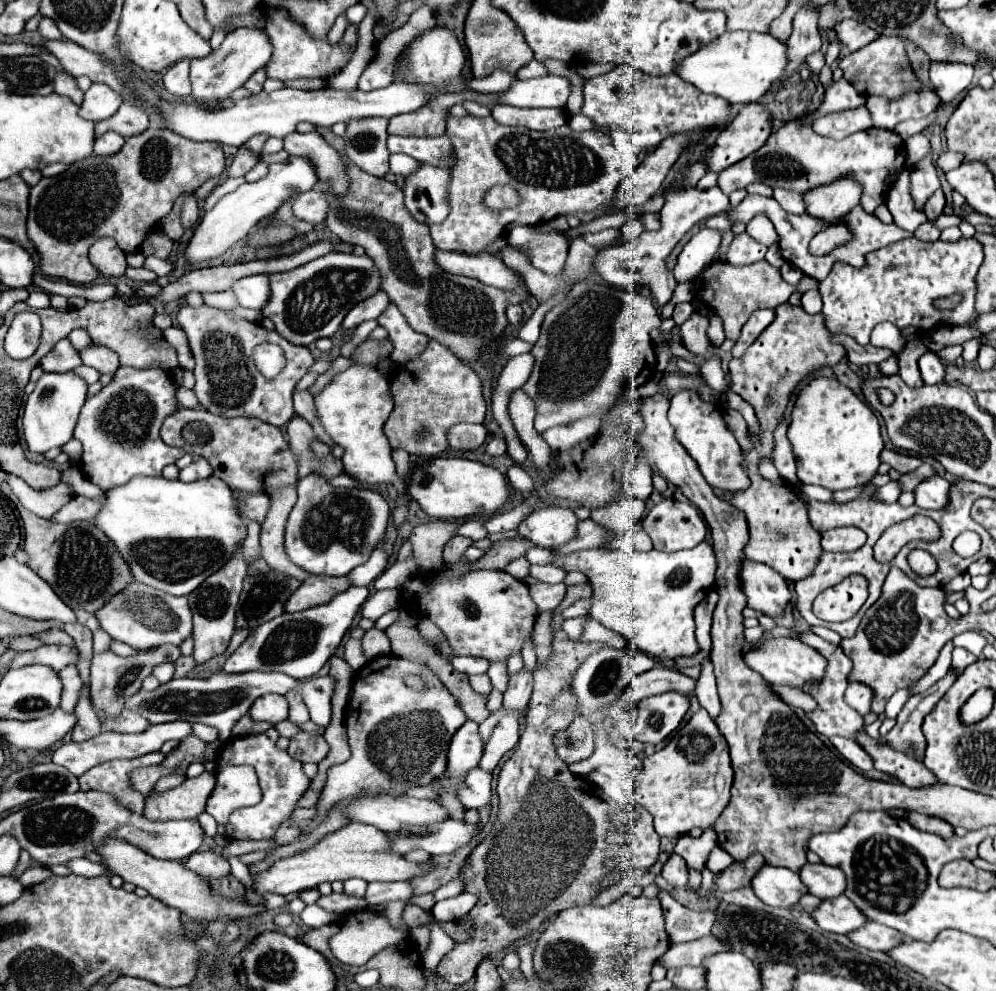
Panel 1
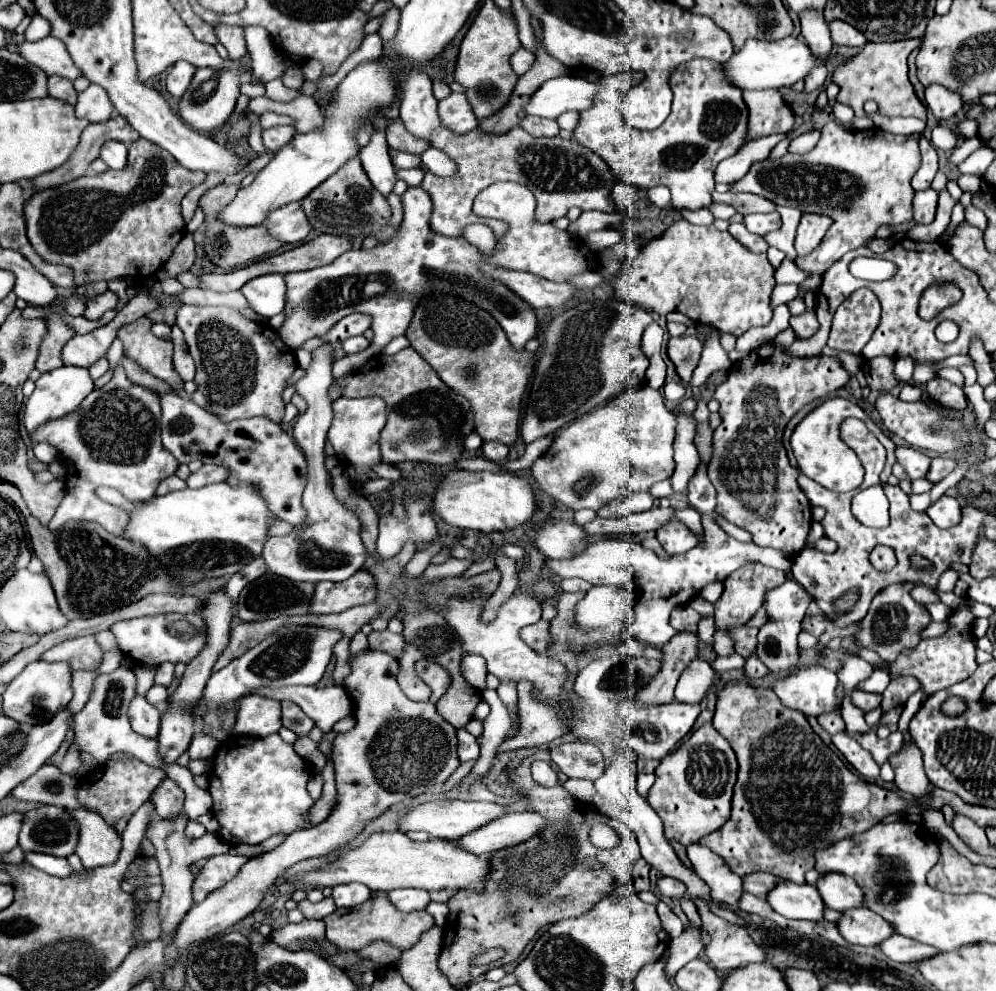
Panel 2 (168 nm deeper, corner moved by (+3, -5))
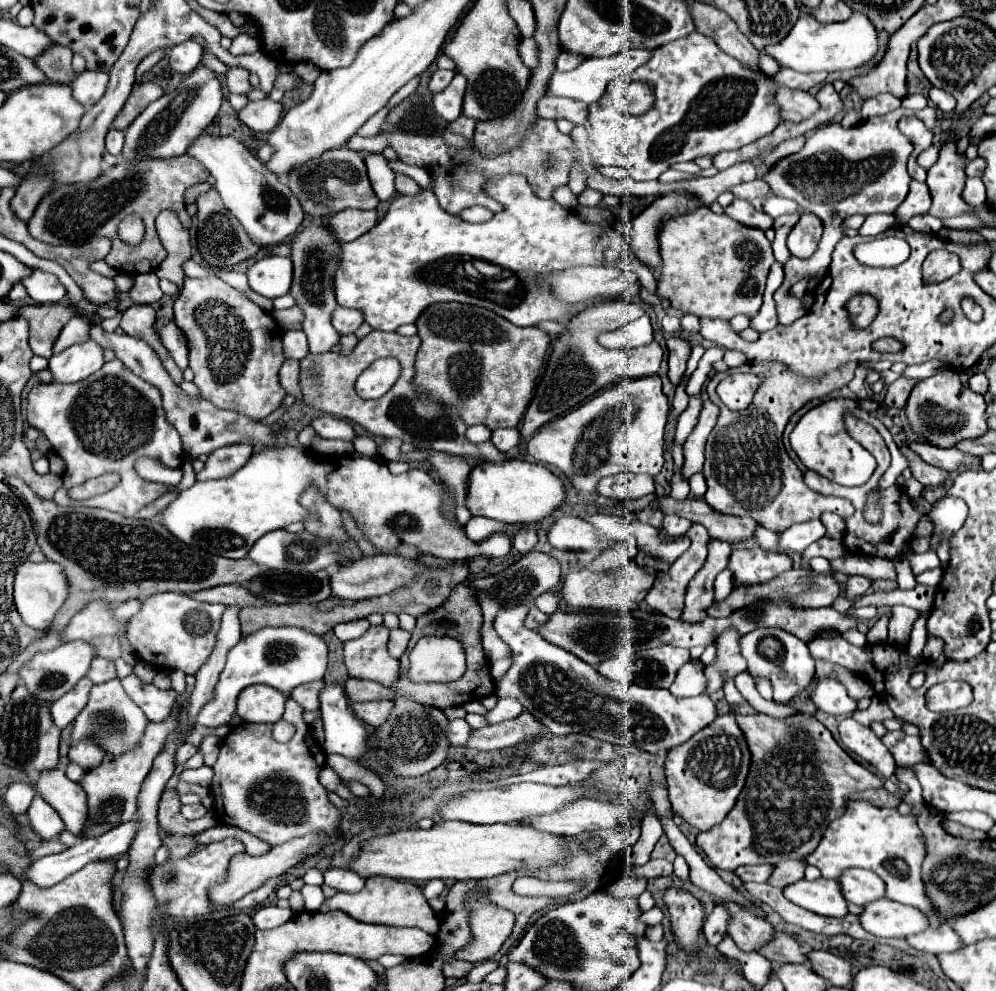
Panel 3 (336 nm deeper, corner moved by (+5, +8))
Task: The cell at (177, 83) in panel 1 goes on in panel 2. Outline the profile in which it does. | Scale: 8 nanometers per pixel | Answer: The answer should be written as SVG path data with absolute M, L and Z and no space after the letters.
M177 61L171 71L167 73L167 79L165 79L165 85L167 85L167 91L179 99L183 95L183 91L189 87L191 83L191 77L195 75L195 67L187 61Z

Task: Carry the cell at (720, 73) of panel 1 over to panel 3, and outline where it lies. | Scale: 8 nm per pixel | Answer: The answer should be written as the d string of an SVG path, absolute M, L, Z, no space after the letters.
M853 12L853 16L845 22L823 24L813 16L801 14L789 36L775 44L767 46L765 52L771 54L781 66L793 68L797 72L839 72L839 70L855 70L867 64L879 50L877 46L879 30L865 18L865 14Z

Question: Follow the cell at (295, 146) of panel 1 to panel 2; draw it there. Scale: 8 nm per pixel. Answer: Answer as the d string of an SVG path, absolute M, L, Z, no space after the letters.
M271 127L263 131L263 143L269 151L279 151L279 147L285 147L293 135L295 135L295 127Z

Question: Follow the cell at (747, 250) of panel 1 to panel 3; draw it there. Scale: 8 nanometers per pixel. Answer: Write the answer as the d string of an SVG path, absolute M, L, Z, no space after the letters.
M735 198L727 208L725 208L725 214L731 216L733 220L737 222L743 222L747 226L755 226L755 228L761 228L761 230L767 230L773 226L773 218L769 218L769 214L765 212L759 212L753 204L749 204L747 200L739 200Z

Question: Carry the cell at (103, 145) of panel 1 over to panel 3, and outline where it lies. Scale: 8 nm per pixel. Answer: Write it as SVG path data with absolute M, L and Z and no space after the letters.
M111 128L111 130L107 132L105 144L107 144L107 152L109 152L109 154L119 156L121 150L123 150L123 142L125 142L125 132L115 130L115 128Z

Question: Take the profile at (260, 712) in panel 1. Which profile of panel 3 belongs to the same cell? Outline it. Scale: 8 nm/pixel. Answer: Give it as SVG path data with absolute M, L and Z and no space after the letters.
M255 684L237 698L237 714L245 722L277 722L283 716L285 696L269 686Z

